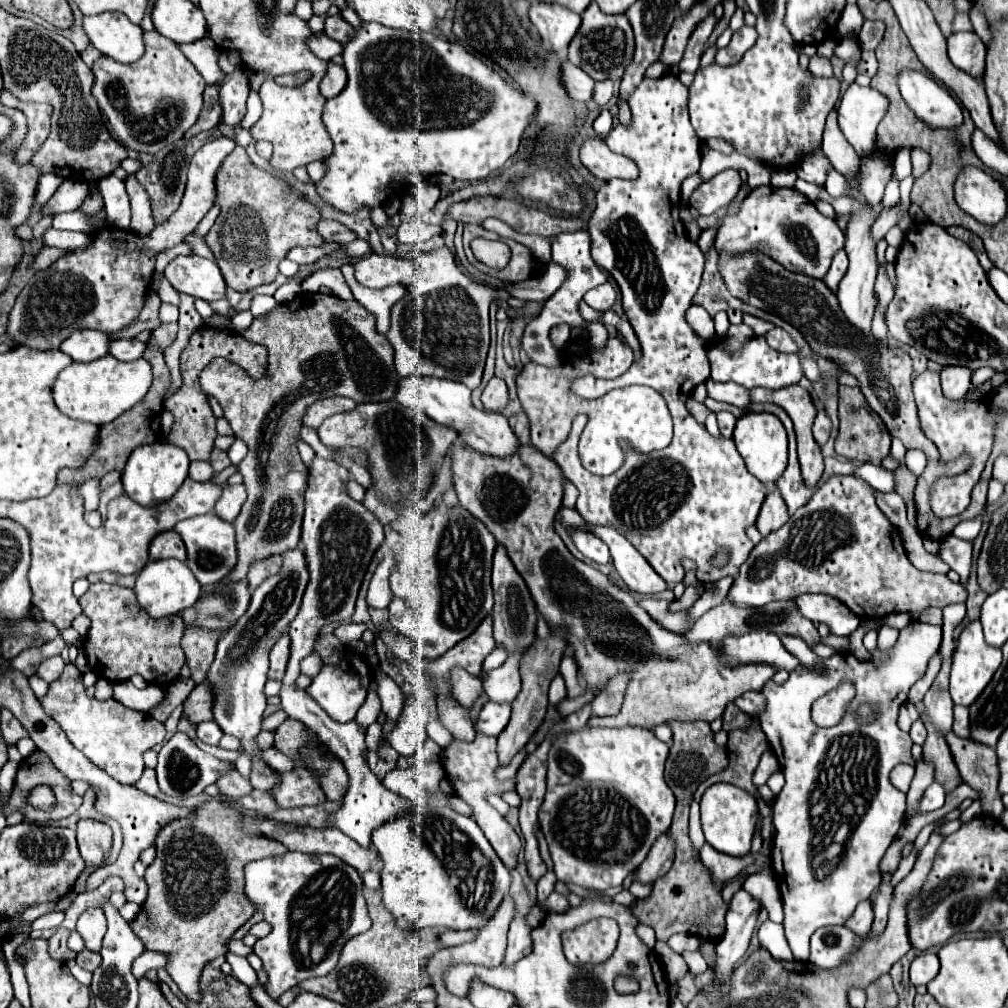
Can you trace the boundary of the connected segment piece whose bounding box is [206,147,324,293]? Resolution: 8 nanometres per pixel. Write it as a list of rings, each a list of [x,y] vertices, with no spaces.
[[[236,147],[220,165],[216,175],[216,201],[215,205],[222,209],[216,223],[206,235],[206,243],[212,249],[216,263],[224,275],[224,281],[234,291],[248,291],[262,283],[272,283],[278,275],[280,261],[288,255],[294,247],[308,247],[308,245],[322,245],[322,237],[314,233],[314,223],[320,221],[320,209],[310,203],[304,195],[296,195],[290,191],[286,179],[276,177],[268,171],[254,167],[250,157],[242,147]]]

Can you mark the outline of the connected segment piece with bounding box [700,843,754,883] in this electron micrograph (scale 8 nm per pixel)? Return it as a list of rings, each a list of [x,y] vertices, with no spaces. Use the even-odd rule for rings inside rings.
[[[706,843],[700,851],[700,861],[710,871],[712,883],[724,883],[726,879],[732,879],[734,875],[738,875],[746,865],[752,865],[754,857],[752,855],[732,857],[724,853],[718,853],[716,849],[712,849]]]

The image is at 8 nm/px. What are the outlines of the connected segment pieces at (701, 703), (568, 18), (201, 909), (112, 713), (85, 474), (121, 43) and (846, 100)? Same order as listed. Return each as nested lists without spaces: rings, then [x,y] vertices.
[[[522,445],[514,457],[498,459],[480,455],[474,449],[458,449],[454,451],[454,487],[460,499],[460,505],[470,511],[476,519],[480,519],[488,531],[494,535],[498,545],[506,547],[510,561],[514,563],[516,571],[526,581],[538,611],[546,617],[550,625],[566,625],[570,629],[570,647],[578,663],[578,671],[586,677],[586,687],[594,689],[596,693],[606,687],[606,683],[618,673],[628,671],[632,673],[632,681],[628,685],[624,705],[620,715],[614,717],[590,717],[588,725],[602,725],[602,727],[622,727],[622,725],[638,725],[644,729],[654,729],[660,723],[668,723],[670,719],[680,721],[714,721],[720,717],[728,703],[740,697],[746,691],[762,691],[768,679],[776,673],[776,669],[762,669],[760,665],[742,665],[742,669],[722,669],[718,665],[718,657],[714,657],[712,643],[698,643],[694,645],[686,657],[682,659],[666,659],[664,653],[670,647],[684,645],[682,637],[676,633],[666,631],[658,625],[632,597],[630,591],[622,591],[614,583],[608,581],[606,575],[596,571],[594,567],[578,561],[562,543],[562,539],[554,531],[554,517],[562,507],[564,497],[564,483],[568,481],[558,467],[558,463],[542,453],[538,453],[532,445]]]
[[[532,1],[530,21],[538,29],[540,37],[548,41],[560,57],[564,57],[572,37],[576,35],[582,23],[582,17],[562,9],[560,5],[546,5],[546,3]]]
[[[218,797],[198,805],[194,819],[176,819],[158,831],[156,859],[144,875],[148,897],[130,927],[146,951],[160,951],[168,957],[164,969],[192,1001],[200,997],[198,981],[204,965],[226,955],[234,931],[256,913],[244,893],[244,865],[286,851],[280,841],[242,829],[238,813]]]
[[[72,663],[66,665],[58,681],[50,683],[46,695],[40,699],[40,705],[46,715],[62,727],[78,751],[82,751],[98,769],[104,769],[122,785],[132,785],[142,777],[142,751],[148,751],[164,741],[164,723],[150,717],[150,713],[128,709],[116,699],[100,701],[96,697],[88,697],[82,683],[82,673]]]
[[[146,347],[144,359],[152,365],[152,373],[154,373],[154,381],[152,381],[146,397],[138,405],[134,405],[134,409],[128,409],[122,417],[118,417],[118,421],[112,421],[110,425],[102,425],[100,427],[100,443],[98,443],[98,449],[94,451],[94,455],[90,457],[90,461],[86,461],[86,465],[82,469],[62,469],[58,473],[58,481],[64,481],[64,483],[82,481],[84,483],[86,479],[102,477],[106,471],[112,471],[112,469],[122,471],[130,453],[136,447],[156,443],[156,439],[160,435],[160,415],[162,415],[162,409],[164,409],[162,407],[162,395],[164,395],[166,387],[170,385],[170,373],[168,373],[168,367],[164,363],[162,349]]]
[[[106,11],[102,15],[84,17],[84,31],[102,55],[118,63],[134,63],[144,53],[142,29],[130,23],[124,13]]]
[[[852,83],[838,107],[838,125],[858,157],[874,153],[876,127],[888,111],[888,99],[872,87]]]

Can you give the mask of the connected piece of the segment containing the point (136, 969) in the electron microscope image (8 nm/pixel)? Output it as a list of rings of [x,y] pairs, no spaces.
[[[142,953],[134,963],[132,963],[132,975],[136,979],[144,977],[144,973],[148,969],[160,969],[162,967],[162,957],[158,957],[158,953]]]

